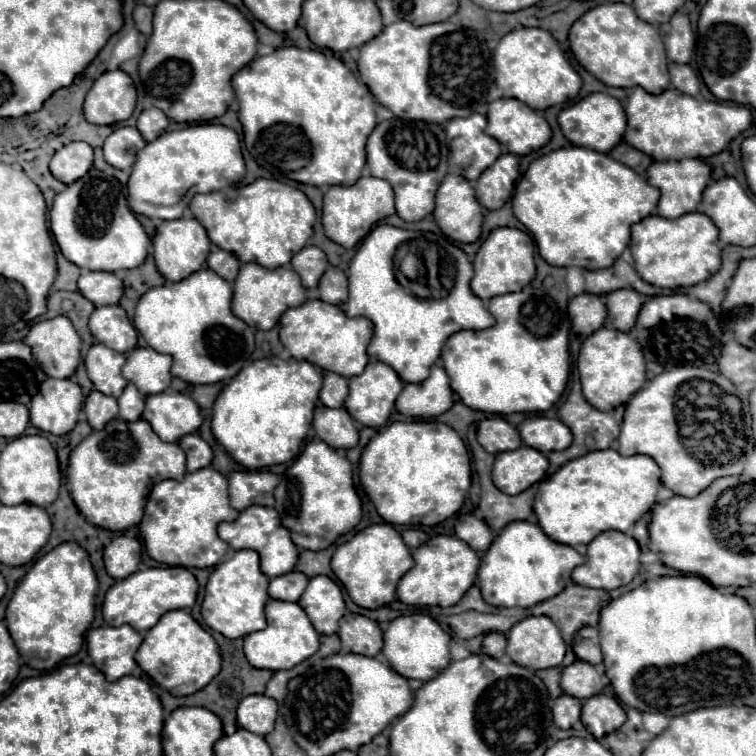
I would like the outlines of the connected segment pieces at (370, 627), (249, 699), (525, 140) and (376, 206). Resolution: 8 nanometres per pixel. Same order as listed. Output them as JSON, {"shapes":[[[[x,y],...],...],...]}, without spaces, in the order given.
{"shapes":[[[[346,612],[340,620],[338,636],[342,640],[342,652],[376,656],[382,650],[382,630],[366,616]]],[[[264,694],[246,696],[238,706],[238,726],[252,732],[266,736],[274,730],[274,722],[278,716],[278,704],[274,698]]],[[[500,98],[500,100],[490,102],[486,118],[488,118],[486,134],[496,138],[502,146],[508,148],[508,152],[518,154],[518,156],[530,154],[532,150],[538,150],[538,148],[546,146],[548,140],[552,138],[552,130],[548,126],[548,122],[544,120],[544,116],[538,114],[536,110],[524,106],[524,102],[514,100],[514,98]]],[[[362,176],[354,186],[330,186],[330,190],[324,194],[324,208],[322,208],[322,224],[324,232],[330,240],[344,248],[356,246],[360,240],[364,240],[378,222],[384,218],[396,214],[394,210],[394,192],[392,186],[374,176]]]]}

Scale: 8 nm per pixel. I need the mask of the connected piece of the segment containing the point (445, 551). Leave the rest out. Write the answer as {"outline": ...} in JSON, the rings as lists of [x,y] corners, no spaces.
{"outline":[[[434,536],[420,548],[412,552],[416,566],[408,570],[398,582],[398,600],[410,606],[454,606],[466,594],[466,590],[476,580],[476,570],[480,558],[476,552],[466,544],[460,542],[456,536]]]}

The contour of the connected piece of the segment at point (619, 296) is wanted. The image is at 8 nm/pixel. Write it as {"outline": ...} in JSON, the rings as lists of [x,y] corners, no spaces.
{"outline":[[[624,288],[608,294],[606,306],[608,306],[608,320],[612,328],[620,332],[630,332],[636,324],[636,318],[644,302],[646,302],[646,296],[632,288]]]}

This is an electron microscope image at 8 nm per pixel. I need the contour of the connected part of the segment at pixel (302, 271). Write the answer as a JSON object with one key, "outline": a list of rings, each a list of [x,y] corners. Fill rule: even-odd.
{"outline":[[[304,246],[304,250],[294,254],[292,258],[292,268],[300,274],[306,288],[316,288],[320,276],[326,272],[328,266],[330,264],[326,254],[316,246]]]}

